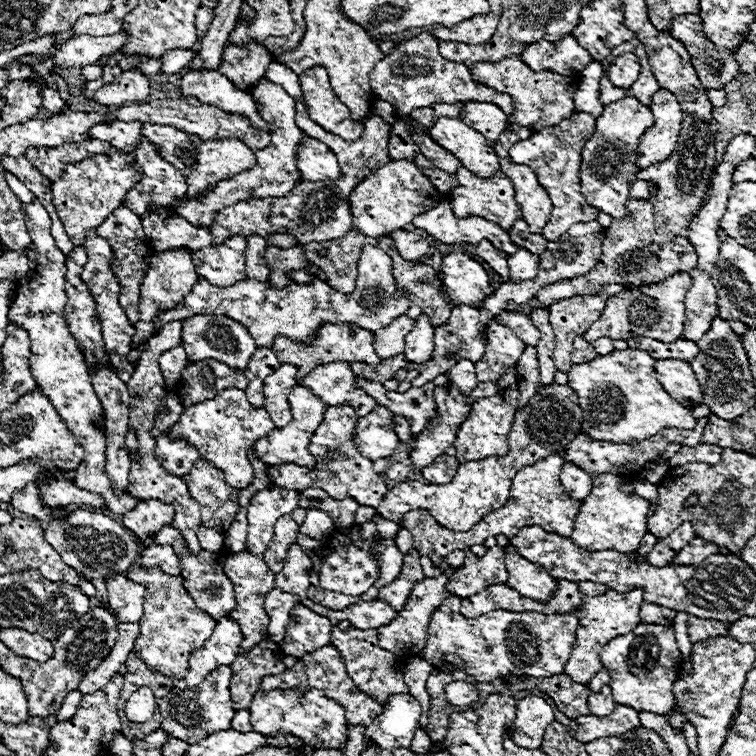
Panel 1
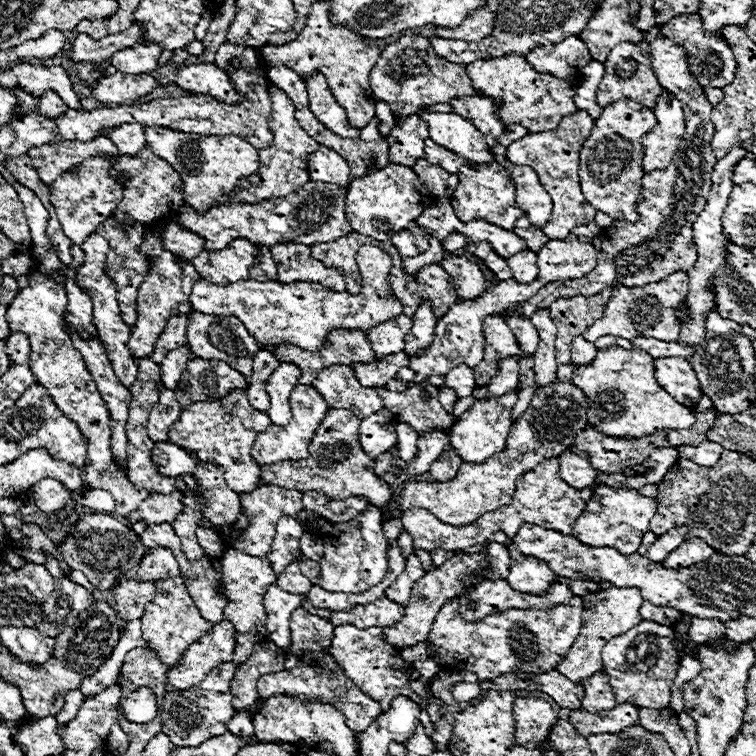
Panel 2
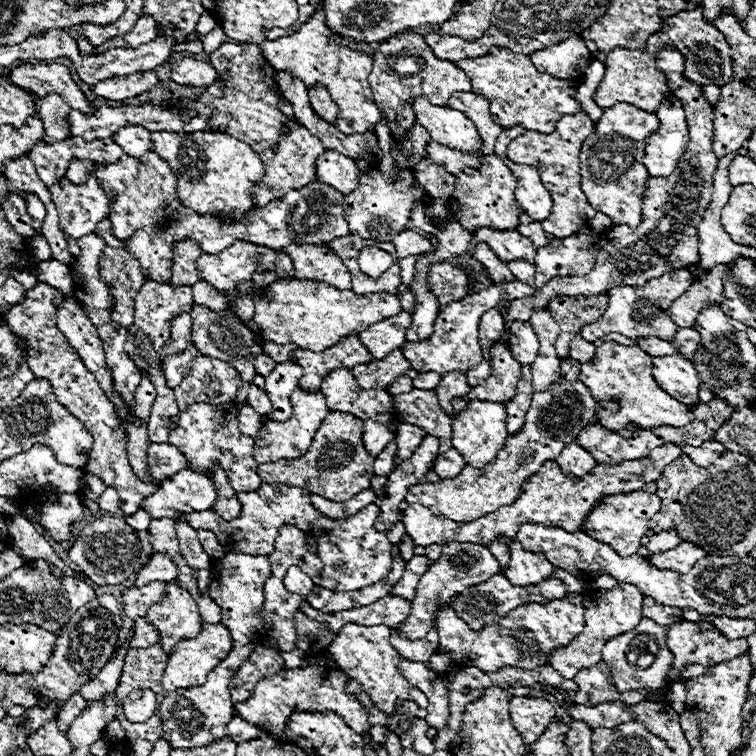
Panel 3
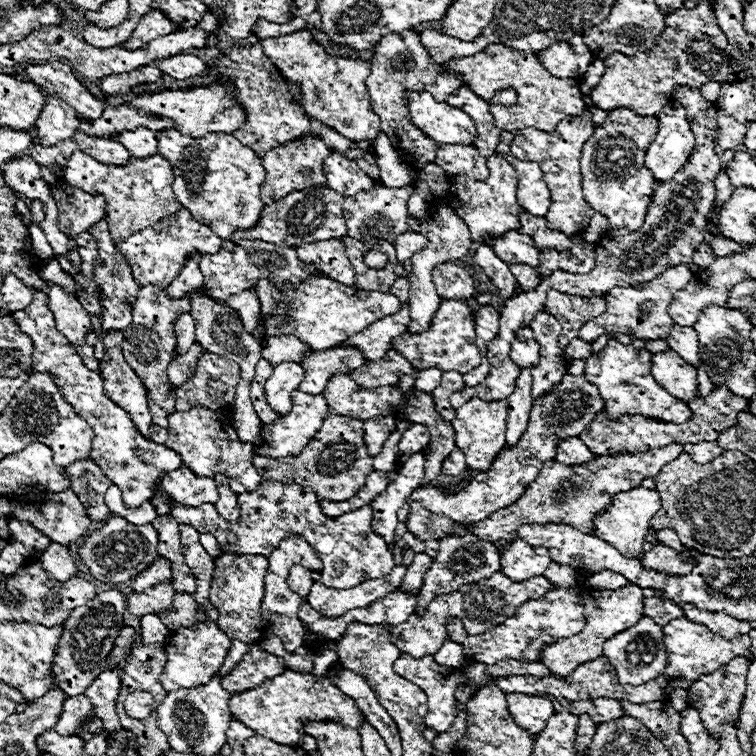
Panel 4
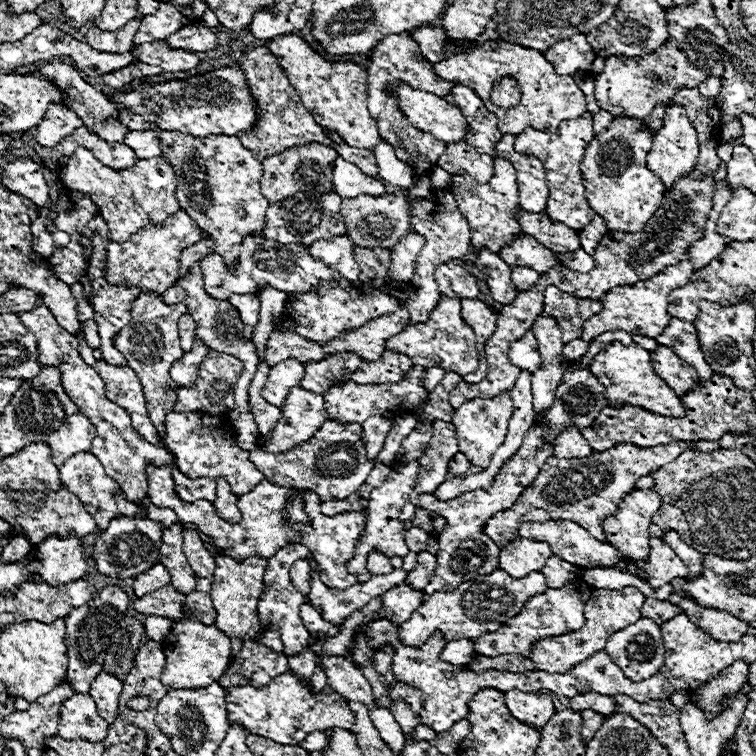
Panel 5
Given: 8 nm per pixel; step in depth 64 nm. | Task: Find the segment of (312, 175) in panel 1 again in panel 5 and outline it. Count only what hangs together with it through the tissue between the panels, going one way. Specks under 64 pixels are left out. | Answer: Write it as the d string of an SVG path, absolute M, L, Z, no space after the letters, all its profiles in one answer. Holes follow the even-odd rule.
M336 158L332 162L332 186L334 192L342 198L352 198L358 194L368 196L380 196L380 192L386 192L386 186L378 178L370 178L352 162L346 162L344 158Z

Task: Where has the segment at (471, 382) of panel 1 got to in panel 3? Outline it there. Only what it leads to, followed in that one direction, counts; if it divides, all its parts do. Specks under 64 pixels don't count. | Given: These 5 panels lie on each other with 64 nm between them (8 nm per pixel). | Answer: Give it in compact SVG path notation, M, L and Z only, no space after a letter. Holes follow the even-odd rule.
M448 372L442 376L442 382L436 386L436 394L440 398L440 406L452 414L452 406L450 400L458 394L468 394L470 392L470 384L464 372Z

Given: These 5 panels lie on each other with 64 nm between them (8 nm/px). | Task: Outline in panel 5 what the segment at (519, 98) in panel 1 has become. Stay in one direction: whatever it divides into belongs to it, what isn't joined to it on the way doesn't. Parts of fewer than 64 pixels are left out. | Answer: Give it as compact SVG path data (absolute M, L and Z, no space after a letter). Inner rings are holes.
M490 40L488 44L466 52L466 54L456 54L450 56L442 62L434 64L434 70L440 78L450 80L450 82L460 82L468 88L472 88L486 104L488 110L492 110L498 118L498 128L502 134L520 134L526 126L532 126L542 132L556 132L562 120L572 120L584 114L586 110L586 100L572 76L558 76L554 68L544 60L544 54L536 50L526 50L520 48L518 44L508 44L504 40ZM512 76L518 82L520 88L520 104L514 108L500 108L490 102L492 86L504 78Z

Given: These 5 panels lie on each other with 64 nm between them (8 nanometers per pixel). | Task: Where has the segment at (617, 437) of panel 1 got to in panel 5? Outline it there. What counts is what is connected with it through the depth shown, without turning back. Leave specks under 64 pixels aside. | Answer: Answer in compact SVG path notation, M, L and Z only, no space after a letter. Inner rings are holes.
M610 342L602 352L598 352L590 360L590 372L598 378L598 382L604 386L604 396L608 404L632 404L640 406L652 414L662 414L662 416L674 416L674 418L684 418L686 408L682 406L682 400L660 380L652 368L650 352L640 348L638 344L624 346L620 342Z

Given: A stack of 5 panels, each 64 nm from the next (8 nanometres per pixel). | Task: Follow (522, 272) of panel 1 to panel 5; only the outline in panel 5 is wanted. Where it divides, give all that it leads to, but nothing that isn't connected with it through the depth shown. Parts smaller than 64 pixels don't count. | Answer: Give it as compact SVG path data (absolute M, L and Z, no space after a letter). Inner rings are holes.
M510 266L512 268L512 282L516 284L516 290L528 290L534 288L540 280L540 274L528 266Z

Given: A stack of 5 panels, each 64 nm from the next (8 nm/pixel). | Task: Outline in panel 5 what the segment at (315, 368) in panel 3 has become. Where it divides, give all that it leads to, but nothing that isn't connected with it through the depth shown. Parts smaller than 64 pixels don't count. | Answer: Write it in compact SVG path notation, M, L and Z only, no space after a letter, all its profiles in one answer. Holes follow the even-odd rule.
M340 352L326 356L318 362L306 362L306 376L300 382L304 390L310 390L314 394L324 394L334 382L348 380L348 376L362 364L360 356L352 352Z

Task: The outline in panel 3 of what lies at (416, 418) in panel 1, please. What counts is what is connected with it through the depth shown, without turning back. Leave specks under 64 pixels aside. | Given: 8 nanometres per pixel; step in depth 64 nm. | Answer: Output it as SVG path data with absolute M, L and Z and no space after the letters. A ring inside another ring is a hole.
M410 390L406 394L396 394L392 398L394 408L400 410L402 414L402 422L414 424L422 430L426 430L428 434L436 436L440 442L438 455L452 448L450 440L452 440L452 420L463 410L468 401L463 397L453 398L451 404L453 406L454 415L448 416L438 402L436 390Z

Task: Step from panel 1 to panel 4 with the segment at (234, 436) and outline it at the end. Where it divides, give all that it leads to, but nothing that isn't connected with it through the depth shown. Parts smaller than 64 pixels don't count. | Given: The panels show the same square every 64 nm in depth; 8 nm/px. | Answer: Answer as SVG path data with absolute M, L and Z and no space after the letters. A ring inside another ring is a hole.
M194 406L186 412L174 412L172 416L168 416L168 422L170 428L166 446L180 454L186 468L196 472L198 476L208 476L208 478L214 478L216 474L224 472L224 476L228 476L230 480L230 488L236 494L252 492L260 486L262 478L256 466L252 464L254 446L252 442L240 442L234 430L234 418L230 406L222 406L218 410Z

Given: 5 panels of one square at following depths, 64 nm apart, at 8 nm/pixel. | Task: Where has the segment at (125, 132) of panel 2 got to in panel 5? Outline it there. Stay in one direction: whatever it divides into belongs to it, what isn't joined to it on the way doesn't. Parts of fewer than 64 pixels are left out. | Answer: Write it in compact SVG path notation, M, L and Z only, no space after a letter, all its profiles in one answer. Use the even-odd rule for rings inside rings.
M128 132L124 136L126 146L130 146L136 154L136 158L158 158L162 156L160 152L160 138L156 136L156 132Z

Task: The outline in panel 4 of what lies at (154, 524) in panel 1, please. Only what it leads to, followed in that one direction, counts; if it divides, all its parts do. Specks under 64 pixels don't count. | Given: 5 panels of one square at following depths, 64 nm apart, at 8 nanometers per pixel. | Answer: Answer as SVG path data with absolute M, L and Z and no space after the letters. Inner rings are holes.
M180 468L176 472L170 472L158 492L150 498L152 506L156 508L158 516L170 514L170 502L166 502L166 494L180 506L202 506L206 502L216 504L218 500L218 488L214 484L212 478L206 476L196 476L194 472L190 472L188 468Z

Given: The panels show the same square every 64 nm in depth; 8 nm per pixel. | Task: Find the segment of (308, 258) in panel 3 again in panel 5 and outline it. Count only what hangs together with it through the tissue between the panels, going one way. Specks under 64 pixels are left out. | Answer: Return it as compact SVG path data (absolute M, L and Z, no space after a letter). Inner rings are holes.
M334 236L332 240L316 240L308 246L308 254L316 260L322 260L332 270L340 272L348 282L358 282L360 270L352 256L352 242L348 236Z

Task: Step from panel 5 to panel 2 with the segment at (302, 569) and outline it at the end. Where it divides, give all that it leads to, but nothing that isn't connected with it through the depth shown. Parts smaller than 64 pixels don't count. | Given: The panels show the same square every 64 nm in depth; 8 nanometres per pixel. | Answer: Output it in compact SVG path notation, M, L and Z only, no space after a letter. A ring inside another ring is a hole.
M294 560L294 562L288 564L288 568L278 576L276 584L280 584L280 588L284 588L286 592L300 594L300 596L304 596L308 592L308 588L312 586L310 580L300 572L298 560Z

